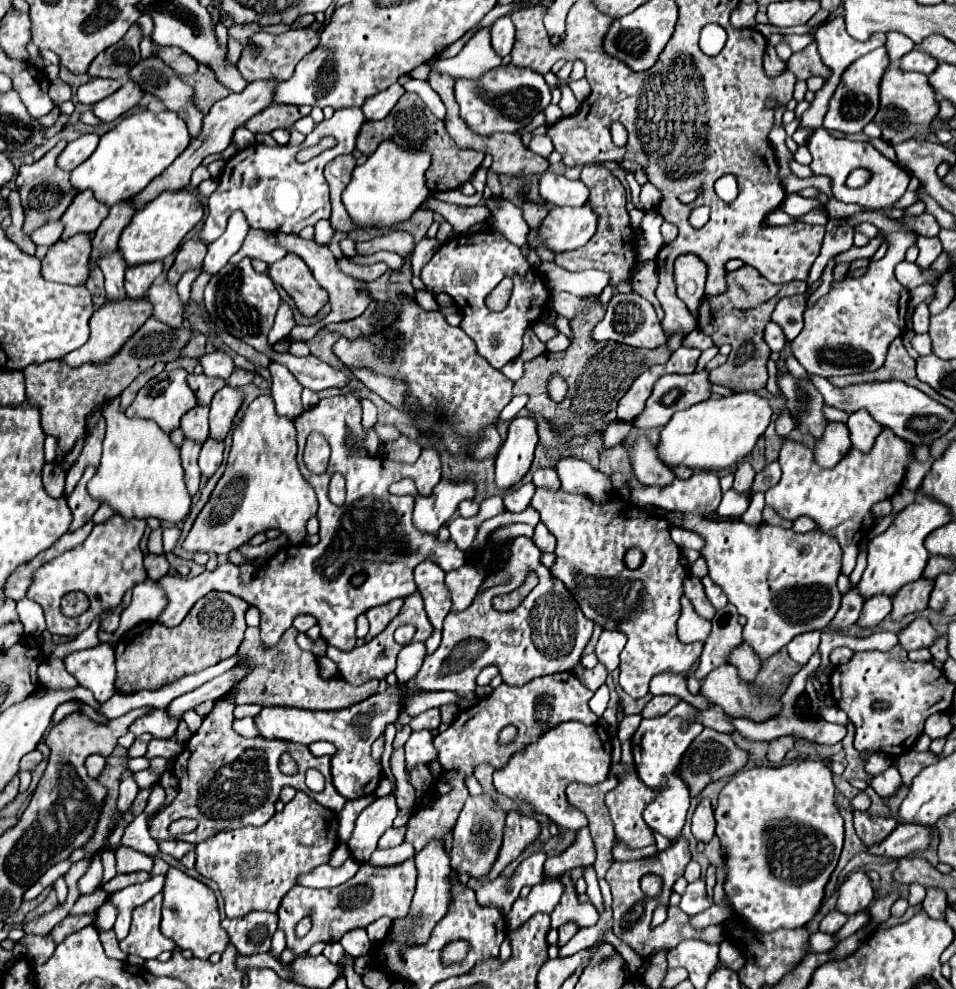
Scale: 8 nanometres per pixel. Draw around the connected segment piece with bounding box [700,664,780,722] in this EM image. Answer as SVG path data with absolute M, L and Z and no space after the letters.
M722 664L712 670L702 680L700 694L712 704L718 704L724 712L732 716L746 716L754 722L764 722L780 710L778 700L770 702L766 694L750 688L750 684L744 684L732 664Z

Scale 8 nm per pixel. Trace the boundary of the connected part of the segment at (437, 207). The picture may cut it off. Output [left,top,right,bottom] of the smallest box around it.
[426,200,490,236]

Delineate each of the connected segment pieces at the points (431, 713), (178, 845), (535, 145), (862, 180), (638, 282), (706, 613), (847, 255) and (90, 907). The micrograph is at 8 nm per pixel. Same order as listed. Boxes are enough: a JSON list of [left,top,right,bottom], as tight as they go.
[[412,708,440,730],[158,840,196,858],[528,136,552,158],[846,168,871,188],[632,260,664,321],[684,574,716,620],[834,238,883,264],[70,888,108,916]]

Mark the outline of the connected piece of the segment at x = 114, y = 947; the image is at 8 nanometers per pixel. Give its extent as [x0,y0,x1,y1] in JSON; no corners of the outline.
[98,930,128,962]

